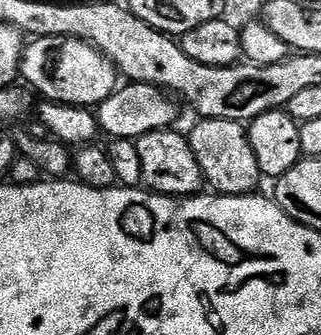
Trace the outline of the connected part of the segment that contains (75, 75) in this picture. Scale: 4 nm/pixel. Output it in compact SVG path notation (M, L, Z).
M74 37L33 38L24 48L20 74L29 88L37 96L41 95L41 100L71 107L96 109L118 88L115 65L85 39Z

